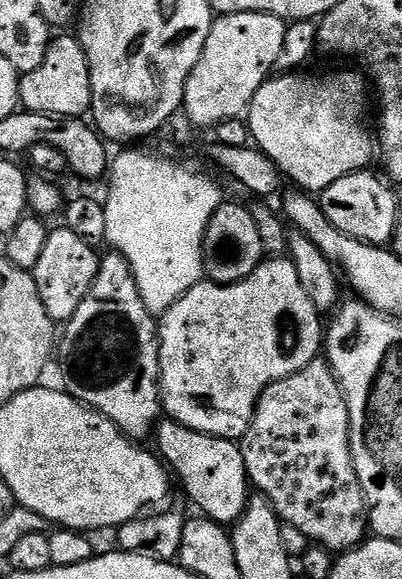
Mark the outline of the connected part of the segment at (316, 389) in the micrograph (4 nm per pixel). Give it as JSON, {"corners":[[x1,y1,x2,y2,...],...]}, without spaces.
{"corners":[[317,359,312,361,306,367,302,367,302,371,298,371,281,381,276,381,273,385,268,385,266,391,262,391,262,395,257,399,254,419,250,423,246,435,240,438,238,444,242,451,242,459,246,463,251,488,257,494,268,498,272,510,275,511,276,516,280,518,283,524,295,527,297,531,302,531,302,535,306,535,306,539,313,546,327,549,333,555,343,555,364,544,370,533,368,508,366,507,364,492,358,483,358,471,354,471,354,459,350,451,350,411,346,407,344,392,340,389,338,379,333,375,332,368,329,367,327,360]]}

